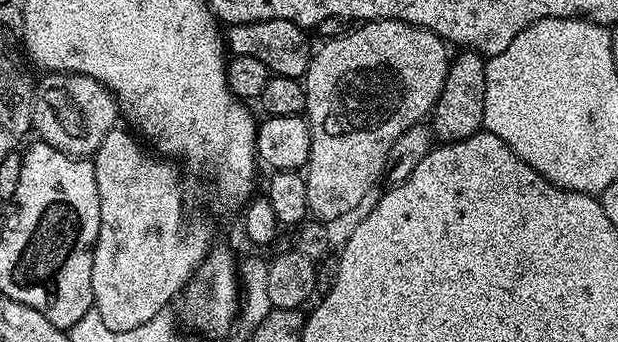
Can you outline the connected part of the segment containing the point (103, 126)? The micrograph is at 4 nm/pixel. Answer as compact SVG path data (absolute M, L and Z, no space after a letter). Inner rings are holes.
M51 72L43 75L37 81L34 93L34 118L32 121L33 131L38 131L37 139L43 144L52 146L64 154L75 158L93 157L95 150L108 138L108 134L120 120L118 99L109 92L96 78L88 78L84 74L75 72Z

